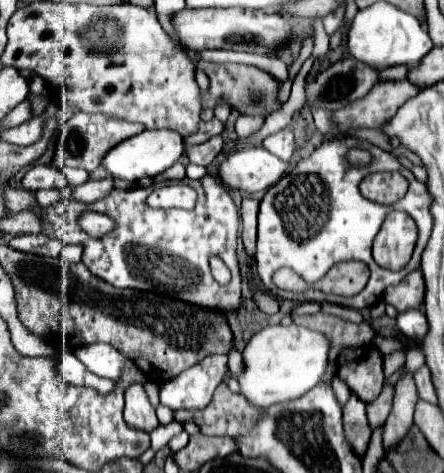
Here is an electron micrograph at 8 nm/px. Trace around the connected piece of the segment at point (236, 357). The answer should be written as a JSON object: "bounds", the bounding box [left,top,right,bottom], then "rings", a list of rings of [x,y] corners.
{"bounds":[228,350,243,378],"rings":[[[232,350],[230,356],[228,356],[228,370],[232,374],[232,378],[238,378],[238,374],[241,373],[243,369],[243,359],[241,352],[238,350]]]}

